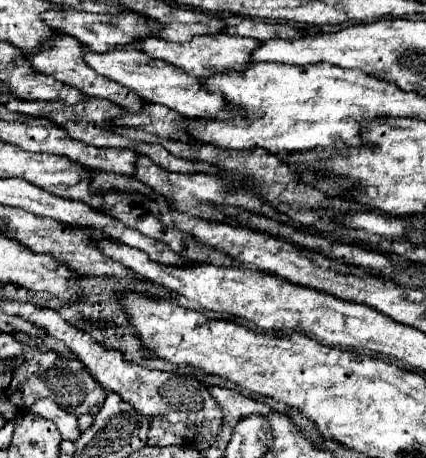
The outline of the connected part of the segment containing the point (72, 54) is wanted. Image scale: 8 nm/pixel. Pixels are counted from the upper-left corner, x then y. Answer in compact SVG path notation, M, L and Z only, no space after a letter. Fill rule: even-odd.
M58 33L56 35L56 45L54 47L48 47L48 49L40 49L36 53L26 53L24 55L26 61L30 65L34 65L36 71L44 73L44 75L50 75L50 77L56 77L58 81L62 83L68 83L76 89L80 89L84 95L88 97L100 97L100 99L108 99L116 105L120 105L122 109L128 109L130 113L140 113L142 105L146 103L138 93L132 93L130 89L124 89L122 85L116 85L116 81L110 81L108 77L104 75L98 75L86 61L84 61L84 53L82 53L82 43L70 35L64 35L64 33Z

